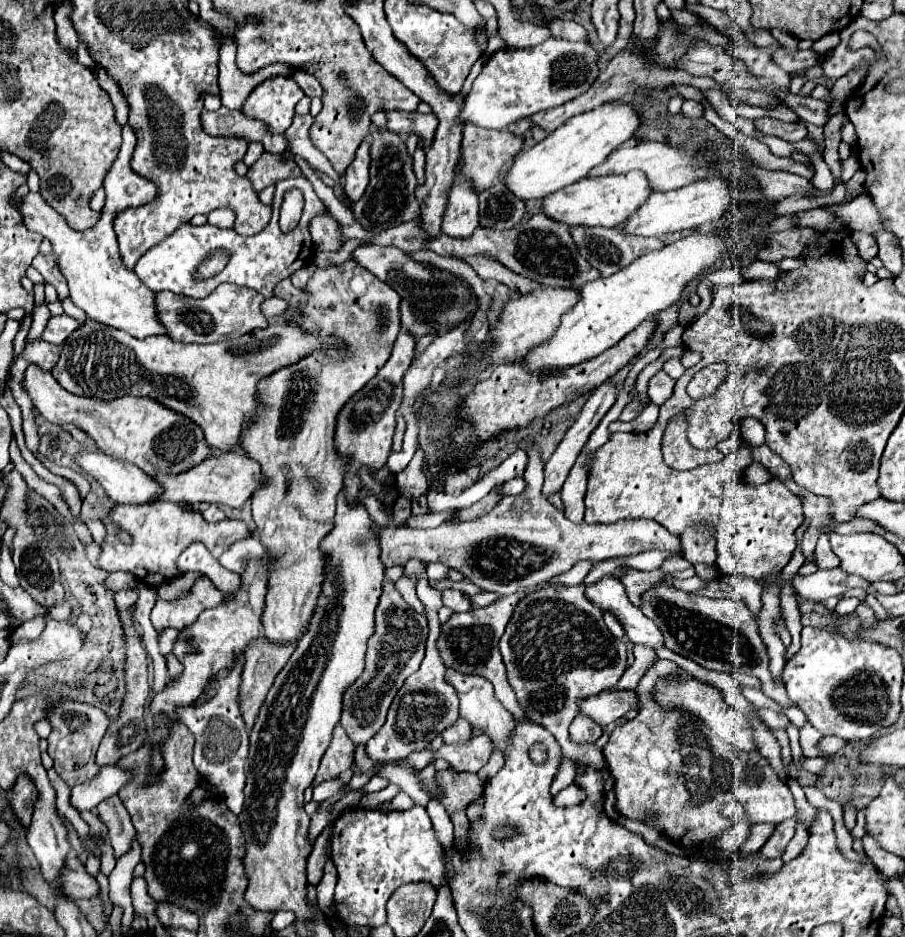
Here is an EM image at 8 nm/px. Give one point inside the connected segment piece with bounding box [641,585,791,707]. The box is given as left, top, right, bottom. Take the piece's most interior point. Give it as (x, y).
(720, 634)

